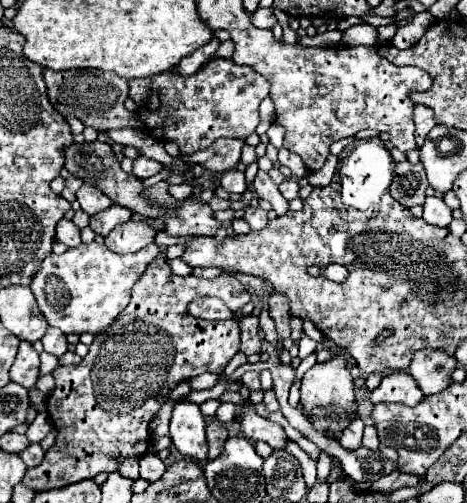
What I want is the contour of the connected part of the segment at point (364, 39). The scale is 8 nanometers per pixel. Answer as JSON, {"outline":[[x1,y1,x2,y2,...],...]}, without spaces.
{"outline":[[353,25,343,33,345,45,375,45,377,43,377,29,371,25]]}

